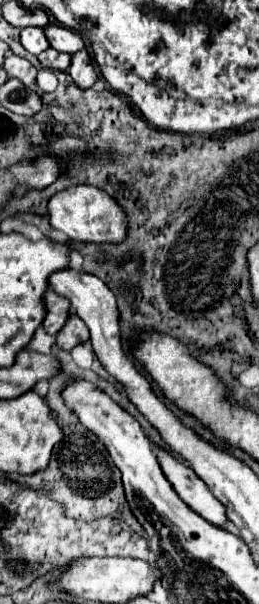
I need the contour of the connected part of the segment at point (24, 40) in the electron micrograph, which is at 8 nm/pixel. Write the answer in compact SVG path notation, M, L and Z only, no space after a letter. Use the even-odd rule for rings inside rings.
M26 27L20 33L20 43L24 45L24 49L32 55L40 55L42 51L46 51L50 47L44 27Z

